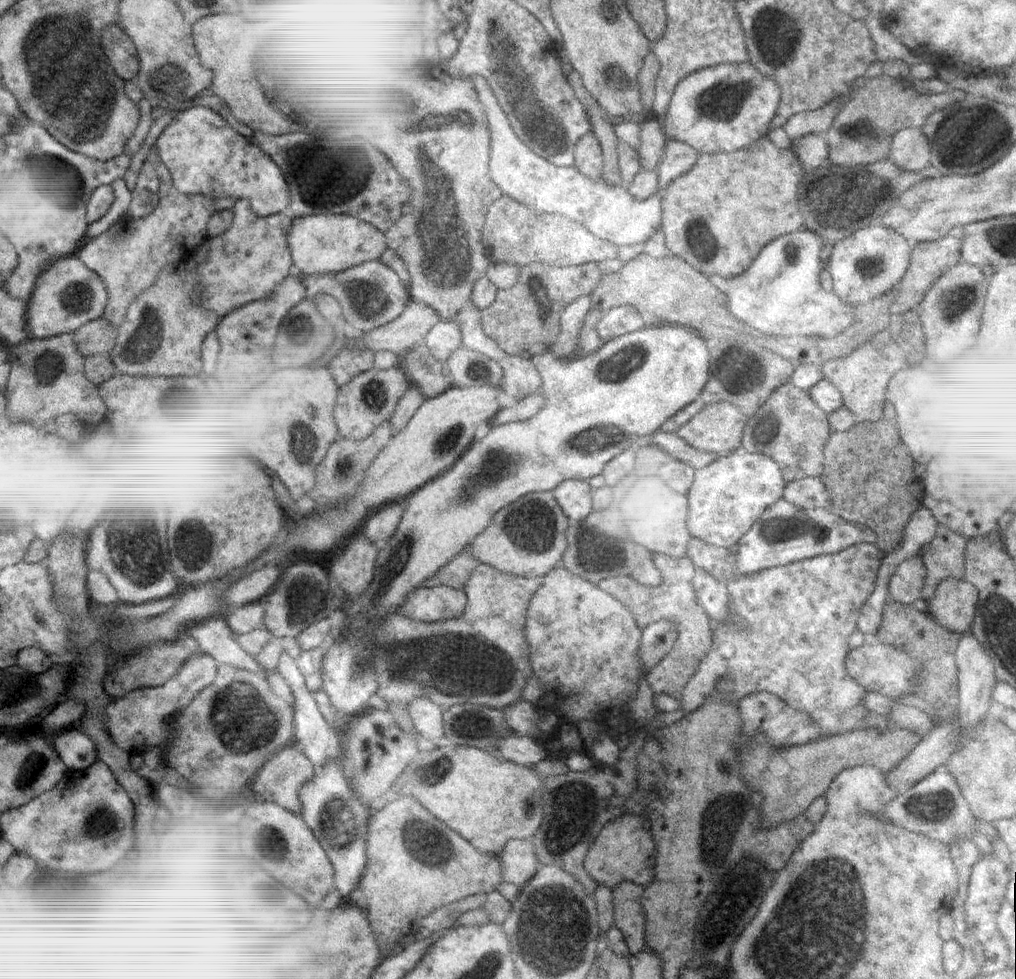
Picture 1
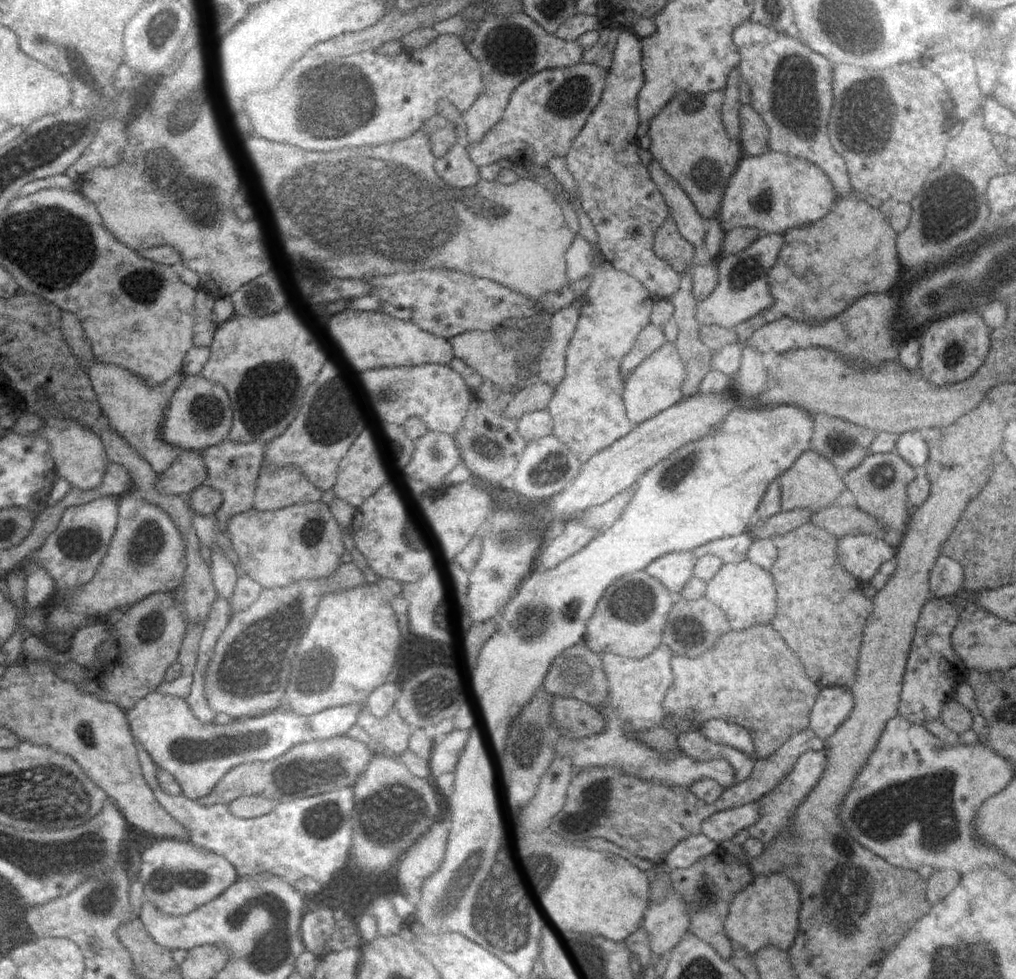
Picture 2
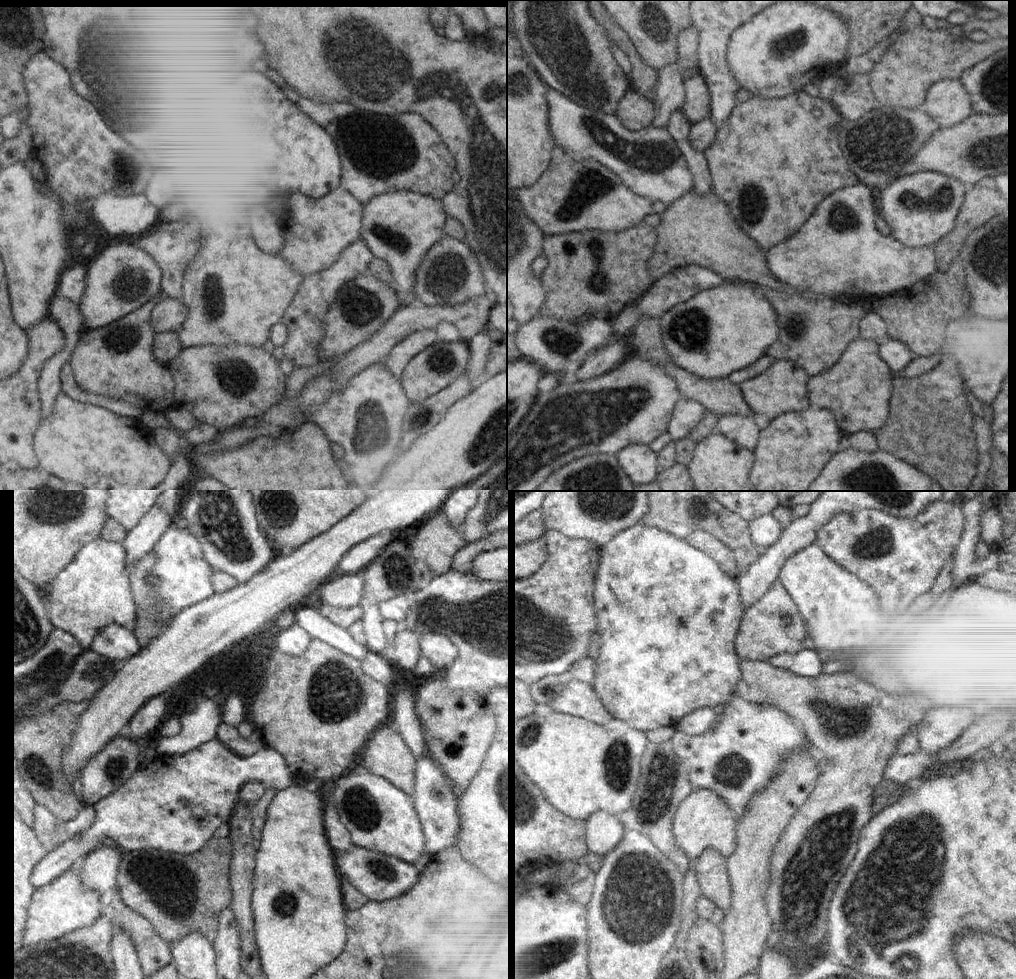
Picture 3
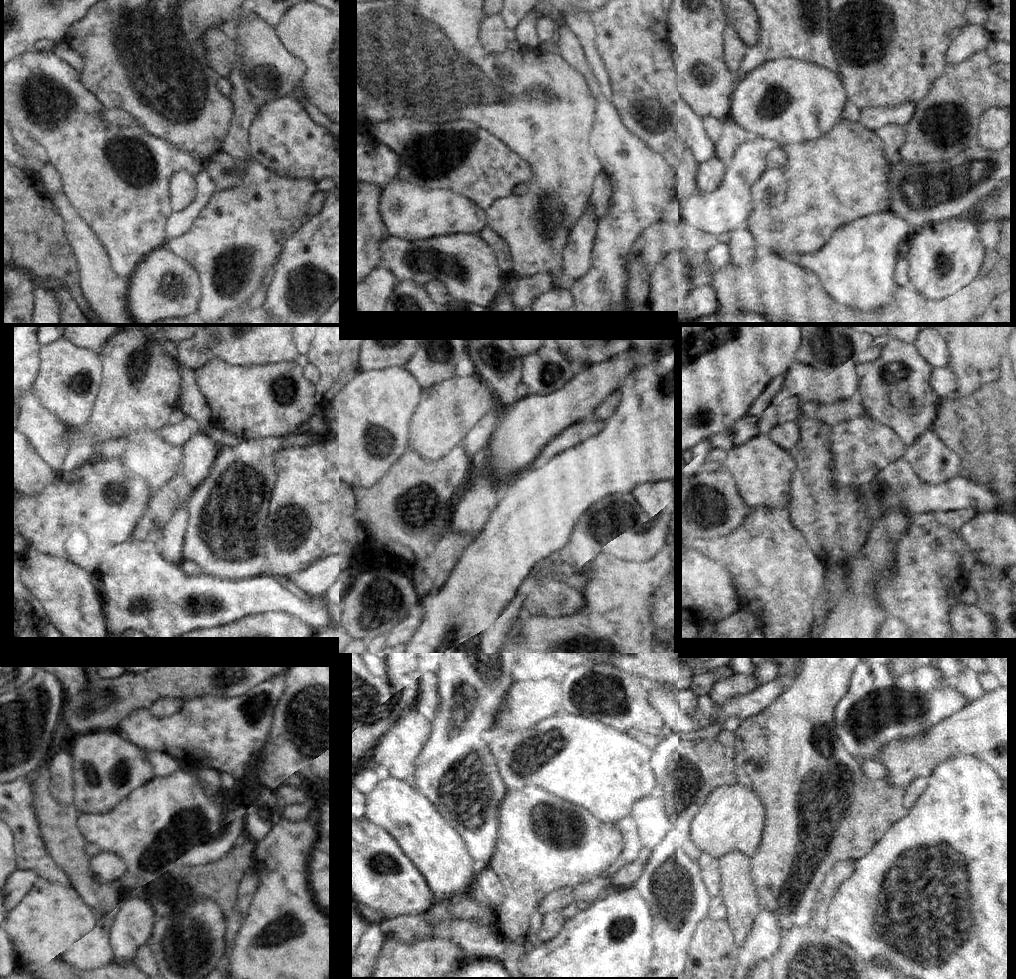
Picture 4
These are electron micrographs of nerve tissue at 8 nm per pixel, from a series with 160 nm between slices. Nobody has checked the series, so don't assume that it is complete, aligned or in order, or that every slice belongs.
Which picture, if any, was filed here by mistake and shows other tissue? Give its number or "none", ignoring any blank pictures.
none

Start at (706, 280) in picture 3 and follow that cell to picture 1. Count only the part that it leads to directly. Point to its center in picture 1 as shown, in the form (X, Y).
(617, 322)

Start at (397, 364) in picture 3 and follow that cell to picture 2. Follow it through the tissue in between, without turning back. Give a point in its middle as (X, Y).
(435, 455)

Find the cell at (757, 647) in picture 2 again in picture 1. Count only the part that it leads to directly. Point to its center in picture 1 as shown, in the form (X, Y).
(675, 598)

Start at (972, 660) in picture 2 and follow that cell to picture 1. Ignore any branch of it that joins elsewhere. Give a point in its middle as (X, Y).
(907, 584)

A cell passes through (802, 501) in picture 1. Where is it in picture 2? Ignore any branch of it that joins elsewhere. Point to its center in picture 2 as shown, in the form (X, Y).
(947, 579)

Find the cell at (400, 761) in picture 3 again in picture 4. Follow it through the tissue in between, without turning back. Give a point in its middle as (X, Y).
(399, 748)

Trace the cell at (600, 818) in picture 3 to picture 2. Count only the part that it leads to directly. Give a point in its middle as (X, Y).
(666, 922)

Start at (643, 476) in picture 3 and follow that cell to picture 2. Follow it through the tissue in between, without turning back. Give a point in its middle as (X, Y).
(674, 570)

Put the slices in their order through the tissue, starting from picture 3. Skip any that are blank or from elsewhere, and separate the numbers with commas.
3, 1, 4, 2

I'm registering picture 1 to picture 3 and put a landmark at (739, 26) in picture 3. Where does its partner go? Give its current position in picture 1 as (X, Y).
(693, 70)

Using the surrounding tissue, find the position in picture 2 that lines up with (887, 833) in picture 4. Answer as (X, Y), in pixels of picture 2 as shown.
(916, 923)

